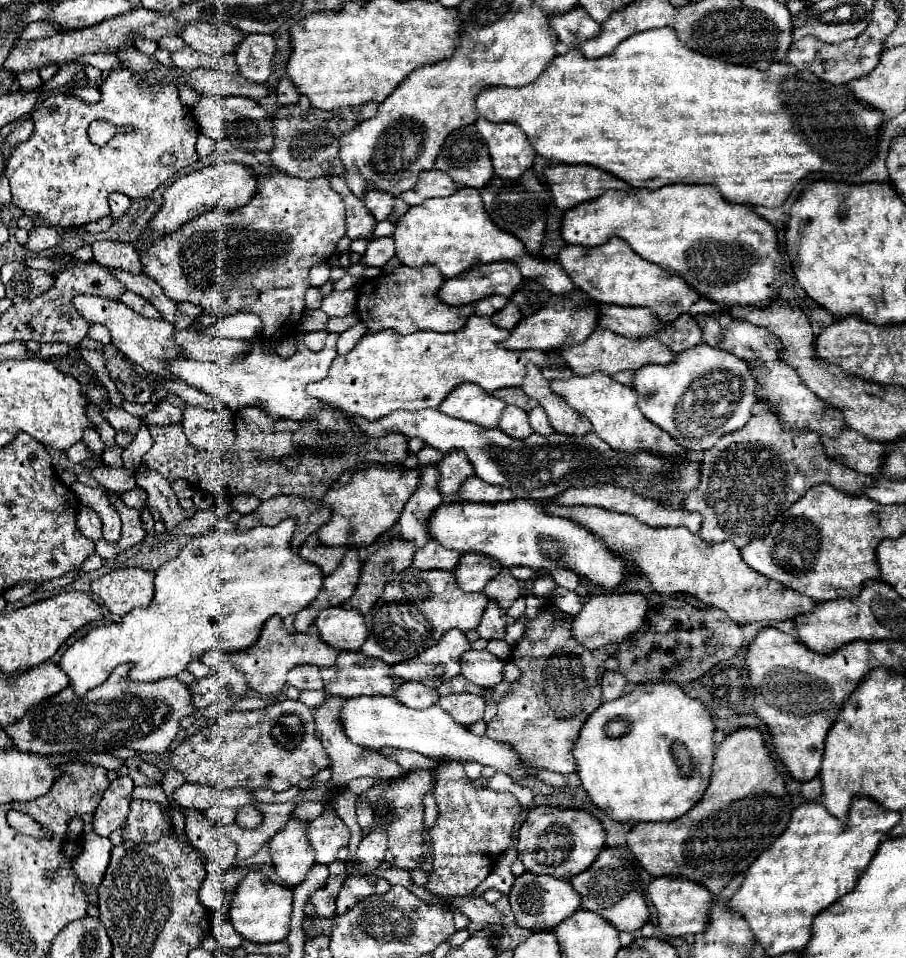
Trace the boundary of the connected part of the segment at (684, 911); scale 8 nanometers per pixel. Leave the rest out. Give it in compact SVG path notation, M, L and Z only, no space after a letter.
M659 876L659 878L653 878L653 882L647 888L647 894L657 908L659 928L665 936L697 934L697 932L703 932L707 928L707 910L713 902L713 896L705 886L699 886L687 878Z

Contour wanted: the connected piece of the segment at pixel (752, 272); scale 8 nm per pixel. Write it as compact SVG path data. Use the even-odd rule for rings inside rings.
M675 184L675 186L663 186L663 188L657 188L657 190L649 190L649 188L635 188L635 190L607 190L607 194L595 198L595 200L587 200L571 210L565 212L563 220L561 220L561 238L567 242L567 244L573 244L573 246L601 246L603 242L607 242L609 238L617 236L617 238L623 238L641 258L653 262L653 264L659 264L663 266L665 270L671 270L675 272L677 276L681 276L683 280L687 280L687 284L697 290L697 294L701 294L703 298L709 298L717 304L725 304L725 308L729 306L735 306L735 304L741 304L741 306L763 306L767 304L771 298L779 298L777 294L777 288L783 284L783 254L779 252L777 248L777 234L775 234L775 228L763 220L761 216L757 216L753 212L751 206L743 206L743 204L729 204L729 202L723 202L723 196L717 192L717 190L711 190L711 186L691 186L691 184Z

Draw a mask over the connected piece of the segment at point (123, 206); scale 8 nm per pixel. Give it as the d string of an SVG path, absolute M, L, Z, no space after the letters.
M113 192L113 194L109 194L109 206L111 206L111 216L119 218L127 210L129 198L121 192Z

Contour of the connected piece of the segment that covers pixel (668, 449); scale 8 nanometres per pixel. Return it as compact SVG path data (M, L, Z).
M595 370L589 376L571 376L567 380L551 380L551 390L559 394L561 398L565 398L579 414L583 414L593 424L593 432L615 450L631 452L631 454L639 450L647 450L647 452L663 454L663 456L673 454L673 458L685 456L685 450L667 432L659 430L659 426L655 426L641 414L637 406L637 390L633 390L633 386L619 384L603 370Z

